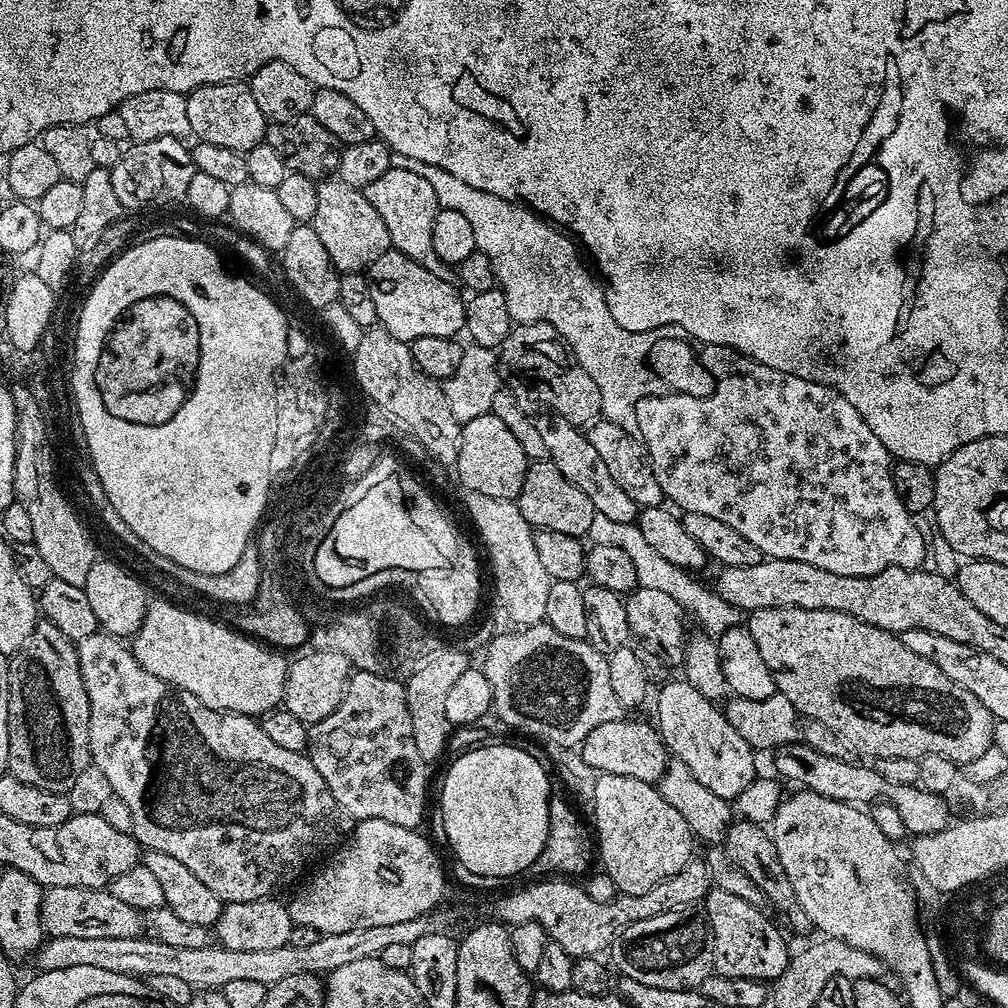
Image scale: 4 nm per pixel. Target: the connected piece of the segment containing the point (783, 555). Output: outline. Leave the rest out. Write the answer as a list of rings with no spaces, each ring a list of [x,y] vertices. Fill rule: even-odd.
[[[732,348],[719,349],[718,355],[724,360],[732,360],[728,369],[718,376],[716,392],[710,397],[690,397],[681,394],[668,396],[644,396],[634,404],[634,424],[640,427],[638,435],[644,441],[647,459],[656,471],[656,481],[663,489],[665,497],[680,507],[684,512],[710,514],[710,518],[718,518],[718,522],[726,522],[726,526],[734,526],[742,538],[754,542],[761,555],[774,560],[797,560],[810,566],[818,566],[822,570],[830,570],[830,574],[846,574],[847,576],[873,576],[887,568],[919,568],[924,560],[924,536],[915,524],[913,513],[906,510],[902,498],[898,498],[898,490],[894,486],[892,465],[894,458],[882,446],[882,442],[866,426],[862,414],[846,402],[846,398],[837,390],[825,384],[819,384],[806,378],[798,378],[794,374],[786,374],[782,370],[774,370],[757,360],[737,358]]]

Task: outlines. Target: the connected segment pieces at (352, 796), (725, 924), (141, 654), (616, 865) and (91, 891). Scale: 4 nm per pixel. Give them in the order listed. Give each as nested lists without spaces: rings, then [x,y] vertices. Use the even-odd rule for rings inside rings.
[[[356,670],[349,675],[348,688],[344,692],[344,697],[339,706],[334,710],[334,714],[326,714],[317,724],[311,725],[310,735],[307,740],[306,754],[311,758],[312,765],[322,774],[330,794],[336,799],[337,809],[349,812],[350,815],[356,816],[357,821],[369,820],[370,818],[382,818],[386,822],[394,822],[398,826],[419,829],[420,823],[424,820],[424,803],[428,800],[428,772],[429,765],[418,754],[418,746],[414,738],[414,726],[410,718],[410,706],[408,705],[407,687],[399,680],[391,680],[388,677],[380,677],[378,674],[372,674],[368,670]]]
[[[717,886],[704,897],[702,908],[708,911],[706,924],[710,929],[710,955],[717,973],[728,972],[724,974],[753,982],[775,982],[788,966],[788,944],[783,934],[752,903],[749,898],[730,894]]]
[[[160,600],[149,607],[144,623],[139,632],[135,633],[133,640],[136,641],[131,641],[130,647],[136,655],[136,661],[146,670],[150,670],[150,674],[166,681],[173,689],[195,696],[201,705],[217,708],[220,712],[236,712],[239,708],[245,708],[248,714],[267,713],[283,701],[289,661],[284,660],[283,651],[273,650],[239,631],[236,632],[231,632],[204,616],[195,616],[168,600]]]
[[[605,772],[597,775],[596,785],[592,791],[590,799],[592,806],[592,816],[596,819],[596,832],[594,828],[594,836],[598,841],[598,860],[604,863],[604,872],[612,880],[648,880],[644,882],[655,882],[657,880],[669,880],[674,874],[678,874],[678,870],[682,870],[682,866],[686,866],[694,859],[692,852],[692,844],[694,845],[694,837],[690,826],[686,826],[686,818],[682,818],[682,814],[678,814],[678,810],[674,810],[674,806],[670,806],[670,802],[666,802],[666,798],[660,793],[656,784],[647,784],[633,776],[619,776],[618,774],[610,774]]]
[[[60,887],[47,889],[40,916],[51,937],[134,939],[145,931],[145,913],[127,905],[123,895],[115,896],[112,890],[102,888],[81,888],[78,892],[60,892]]]

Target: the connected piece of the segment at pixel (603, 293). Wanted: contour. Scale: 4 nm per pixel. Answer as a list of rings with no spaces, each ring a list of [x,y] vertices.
[[[393,152],[392,167],[410,170],[421,178],[426,178],[438,198],[440,207],[458,210],[458,214],[463,214],[469,220],[470,226],[474,226],[477,249],[492,262],[498,287],[506,298],[512,321],[516,324],[543,323],[554,326],[561,341],[572,351],[595,384],[602,384],[602,330],[617,323],[610,312],[607,291],[597,275],[590,268],[588,270],[582,262],[583,255],[578,251],[577,241],[549,221],[537,216],[532,209],[525,208],[523,204],[503,200],[482,190],[474,190],[474,186],[454,178],[454,174],[446,174],[446,170],[438,166],[430,166],[426,162],[418,162],[418,158],[406,158],[406,154]]]

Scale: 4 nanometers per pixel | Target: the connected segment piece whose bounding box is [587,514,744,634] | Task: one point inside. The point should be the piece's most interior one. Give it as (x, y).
(653, 572)

